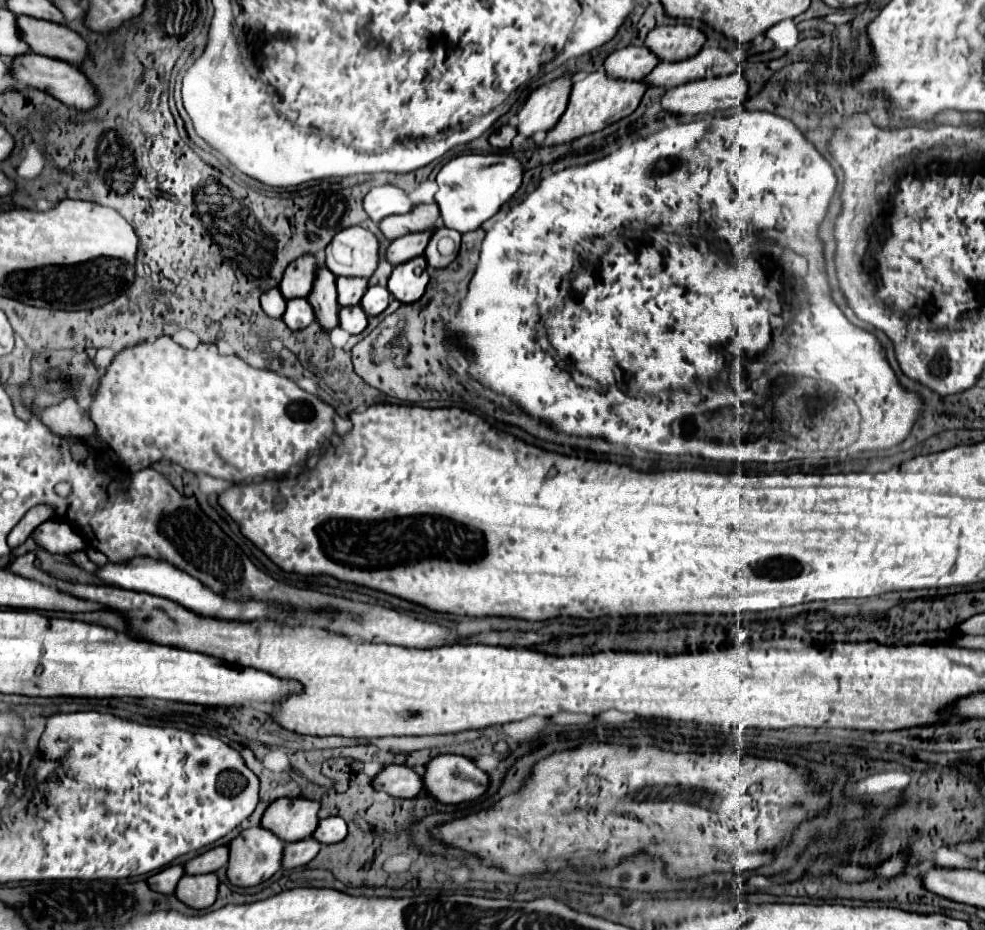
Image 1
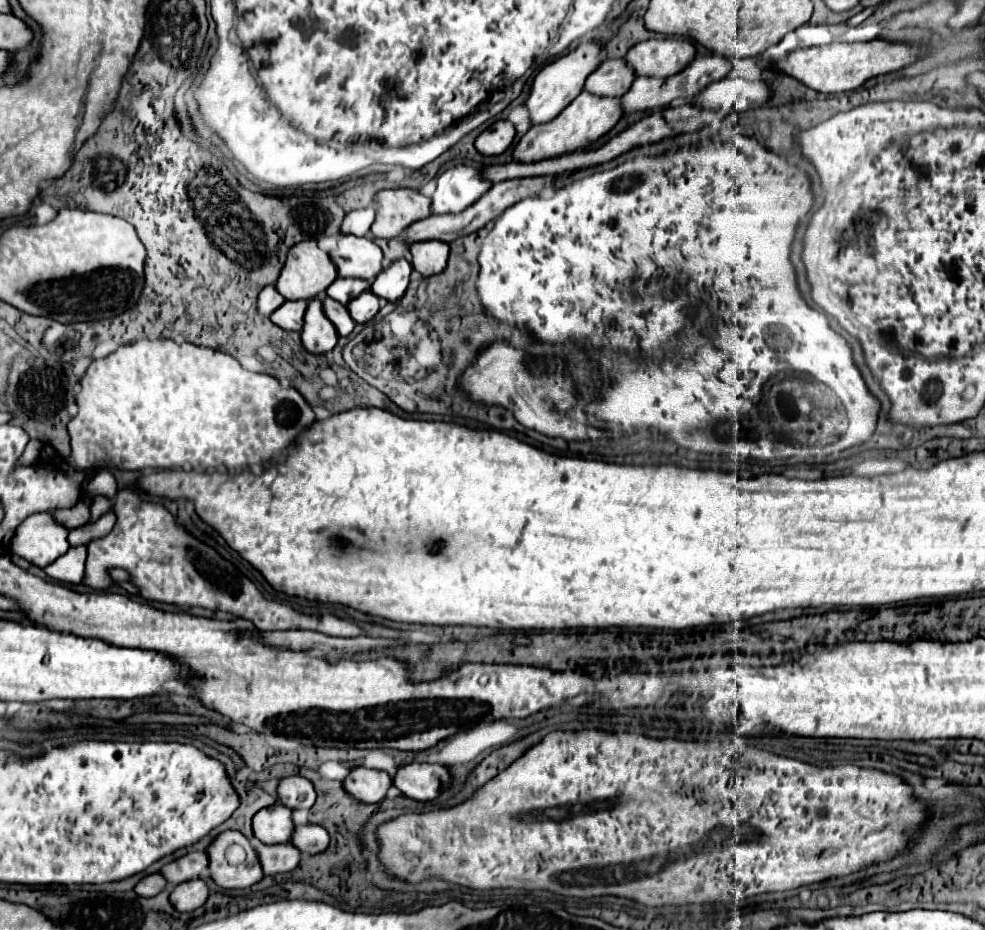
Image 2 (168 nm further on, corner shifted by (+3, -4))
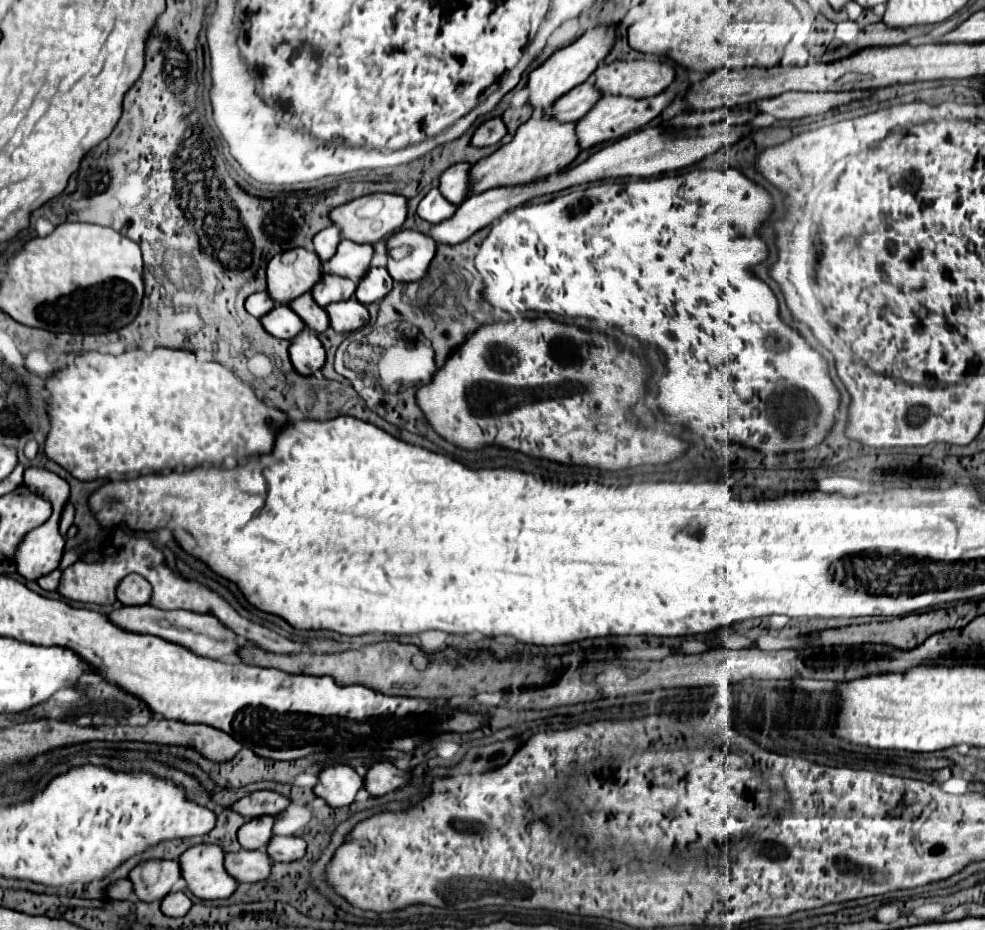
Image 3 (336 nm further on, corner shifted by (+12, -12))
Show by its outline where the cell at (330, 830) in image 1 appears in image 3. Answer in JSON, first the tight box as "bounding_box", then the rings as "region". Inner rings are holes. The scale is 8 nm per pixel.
{"bounding_box":[267,837,307,861],"region":[[[273,837],[267,847],[267,855],[273,861],[297,861],[305,855],[307,843],[301,837]]]}

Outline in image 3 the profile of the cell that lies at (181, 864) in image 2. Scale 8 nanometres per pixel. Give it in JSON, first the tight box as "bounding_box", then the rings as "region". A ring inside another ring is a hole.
{"bounding_box":[129,861,181,903],"region":[[[145,861],[129,873],[129,879],[133,883],[133,895],[147,903],[163,899],[179,877],[181,871],[177,861]],[[143,867],[151,867],[155,871],[147,871],[147,877],[143,877]]]}

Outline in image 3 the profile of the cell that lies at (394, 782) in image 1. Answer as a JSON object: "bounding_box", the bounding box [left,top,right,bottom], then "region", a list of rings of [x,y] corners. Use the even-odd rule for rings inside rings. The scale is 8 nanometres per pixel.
{"bounding_box":[313,765,363,807],"region":[[[329,765],[321,769],[313,793],[331,807],[345,807],[355,801],[355,793],[363,787],[363,779],[349,765]]]}

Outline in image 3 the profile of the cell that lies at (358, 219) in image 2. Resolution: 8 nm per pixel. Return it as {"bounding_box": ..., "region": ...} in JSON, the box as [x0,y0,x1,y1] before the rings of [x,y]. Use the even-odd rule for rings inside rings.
{"bounding_box":[313,225,341,263],"region":[[[335,225],[319,231],[315,237],[313,237],[313,245],[315,245],[315,253],[319,255],[321,263],[325,263],[329,257],[335,255],[335,249],[341,241],[341,233]]]}

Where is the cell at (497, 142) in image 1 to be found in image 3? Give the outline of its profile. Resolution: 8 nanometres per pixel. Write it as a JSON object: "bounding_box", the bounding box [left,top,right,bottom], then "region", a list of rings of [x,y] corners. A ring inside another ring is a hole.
{"bounding_box":[471,117,507,147],"region":[[[493,117],[485,123],[481,123],[475,133],[473,133],[473,139],[471,139],[471,145],[475,147],[487,147],[487,145],[495,145],[499,143],[499,139],[507,133],[505,129],[505,123],[501,117]]]}

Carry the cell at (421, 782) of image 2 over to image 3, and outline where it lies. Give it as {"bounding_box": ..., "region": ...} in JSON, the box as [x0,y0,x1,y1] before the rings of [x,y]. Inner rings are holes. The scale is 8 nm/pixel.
{"bounding_box":[363,761,409,797],"region":[[[377,761],[367,769],[363,779],[365,779],[365,791],[369,795],[379,797],[405,785],[409,779],[409,773],[399,771],[391,761]]]}

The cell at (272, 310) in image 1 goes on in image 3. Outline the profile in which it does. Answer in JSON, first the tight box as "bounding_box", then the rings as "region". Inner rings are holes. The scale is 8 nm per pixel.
{"bounding_box":[245,291,275,317],"region":[[[263,291],[263,293],[253,293],[253,295],[249,295],[247,297],[247,301],[245,301],[245,309],[253,315],[253,317],[263,317],[265,313],[269,313],[271,309],[275,307],[275,303],[273,303],[273,299],[269,299],[269,293],[267,291]]]}

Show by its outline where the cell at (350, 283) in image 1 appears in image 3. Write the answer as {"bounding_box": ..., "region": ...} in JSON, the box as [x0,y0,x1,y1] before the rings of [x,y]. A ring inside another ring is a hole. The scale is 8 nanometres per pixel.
{"bounding_box":[311,271,357,307],"region":[[[323,271],[321,283],[317,283],[317,287],[313,287],[311,295],[319,307],[327,307],[329,303],[351,299],[355,289],[357,289],[357,285],[351,279],[341,279],[341,275],[329,275]]]}

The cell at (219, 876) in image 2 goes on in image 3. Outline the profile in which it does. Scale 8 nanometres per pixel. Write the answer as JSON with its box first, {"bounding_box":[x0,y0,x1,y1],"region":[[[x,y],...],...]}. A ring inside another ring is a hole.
{"bounding_box":[179,845,237,899],"region":[[[195,845],[179,857],[179,863],[187,889],[199,899],[227,899],[237,889],[237,881],[223,867],[219,845]]]}

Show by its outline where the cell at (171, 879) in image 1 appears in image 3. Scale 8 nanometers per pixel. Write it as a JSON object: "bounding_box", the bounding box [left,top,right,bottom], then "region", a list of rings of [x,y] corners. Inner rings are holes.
{"bounding_box":[105,879,133,899],"region":[[[117,879],[105,889],[109,899],[133,899],[133,889],[129,879]]]}

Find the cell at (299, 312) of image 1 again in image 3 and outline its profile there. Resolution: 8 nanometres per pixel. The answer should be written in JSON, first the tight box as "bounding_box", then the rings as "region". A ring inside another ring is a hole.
{"bounding_box":[261,305,305,339],"region":[[[277,305],[277,309],[269,311],[269,315],[263,315],[261,323],[267,333],[279,339],[295,339],[305,329],[301,317],[295,315],[287,305]]]}

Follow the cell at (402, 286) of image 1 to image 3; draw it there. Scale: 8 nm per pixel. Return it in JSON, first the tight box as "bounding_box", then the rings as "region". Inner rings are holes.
{"bounding_box":[355,267,393,305],"region":[[[371,267],[365,273],[365,279],[359,281],[355,297],[363,305],[369,305],[369,303],[381,301],[391,291],[391,285],[393,285],[393,279],[391,279],[391,275],[387,273],[385,267],[379,267],[379,269]]]}

